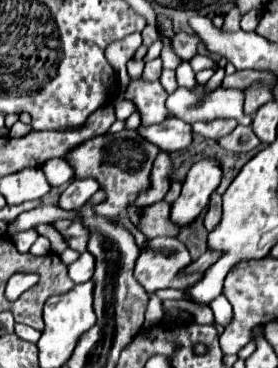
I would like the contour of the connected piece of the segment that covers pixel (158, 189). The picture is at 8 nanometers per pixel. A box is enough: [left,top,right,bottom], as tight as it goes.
[128,152,174,226]

